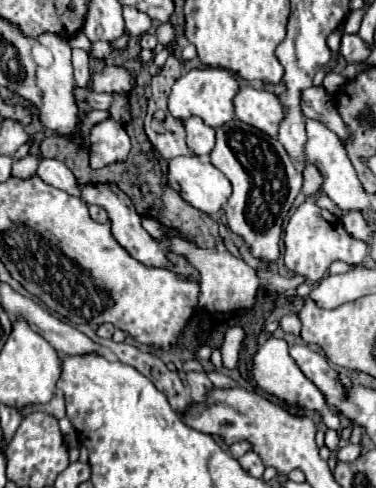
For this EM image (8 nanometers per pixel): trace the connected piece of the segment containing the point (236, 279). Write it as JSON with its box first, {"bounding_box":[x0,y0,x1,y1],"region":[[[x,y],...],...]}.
{"bounding_box":[162,226,260,312],"region":[[[162,226],[162,230],[166,232],[166,240],[162,242],[166,252],[184,256],[186,262],[190,262],[200,272],[200,308],[206,308],[210,312],[232,312],[238,308],[250,308],[254,304],[256,292],[260,288],[260,278],[256,276],[254,268],[250,268],[244,260],[232,256],[228,250],[200,248],[194,240],[178,234],[178,230],[170,230],[168,226]]]}

